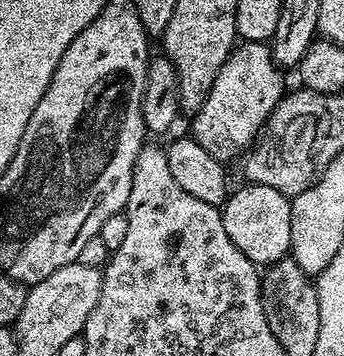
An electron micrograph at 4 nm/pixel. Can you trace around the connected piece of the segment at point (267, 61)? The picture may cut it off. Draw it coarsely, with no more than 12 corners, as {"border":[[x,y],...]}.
{"border":[[242,42],[192,116],[219,162],[242,156],[286,94],[267,43]]}

